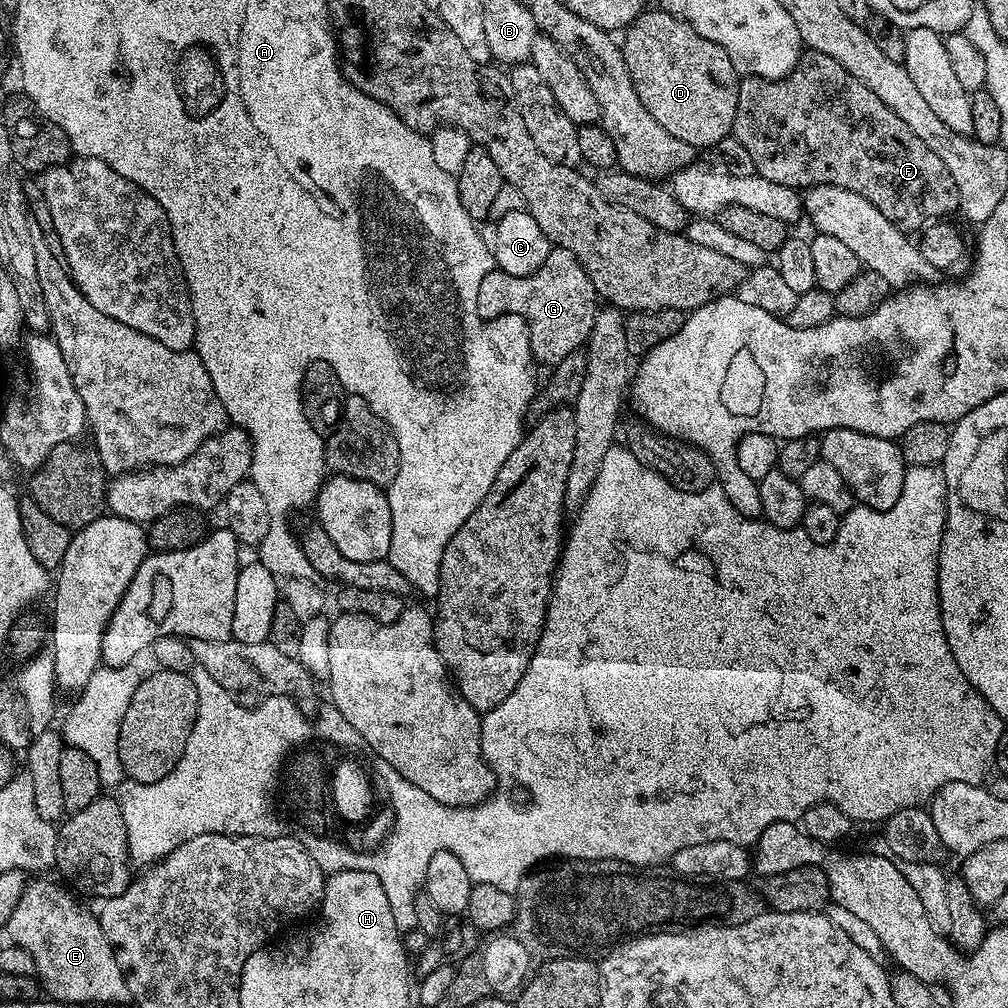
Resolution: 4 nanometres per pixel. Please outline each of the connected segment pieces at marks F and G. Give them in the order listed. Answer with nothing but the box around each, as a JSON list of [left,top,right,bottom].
[[731,51,960,234],[476,247,598,366]]

